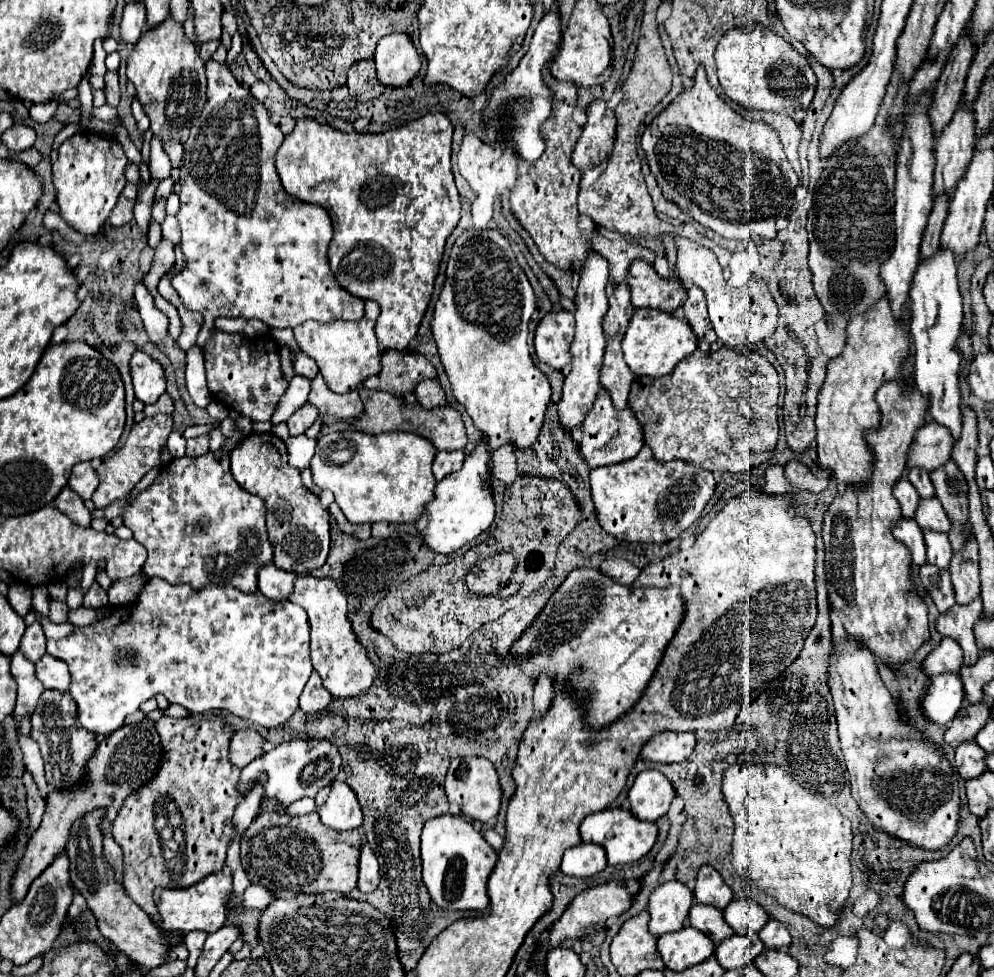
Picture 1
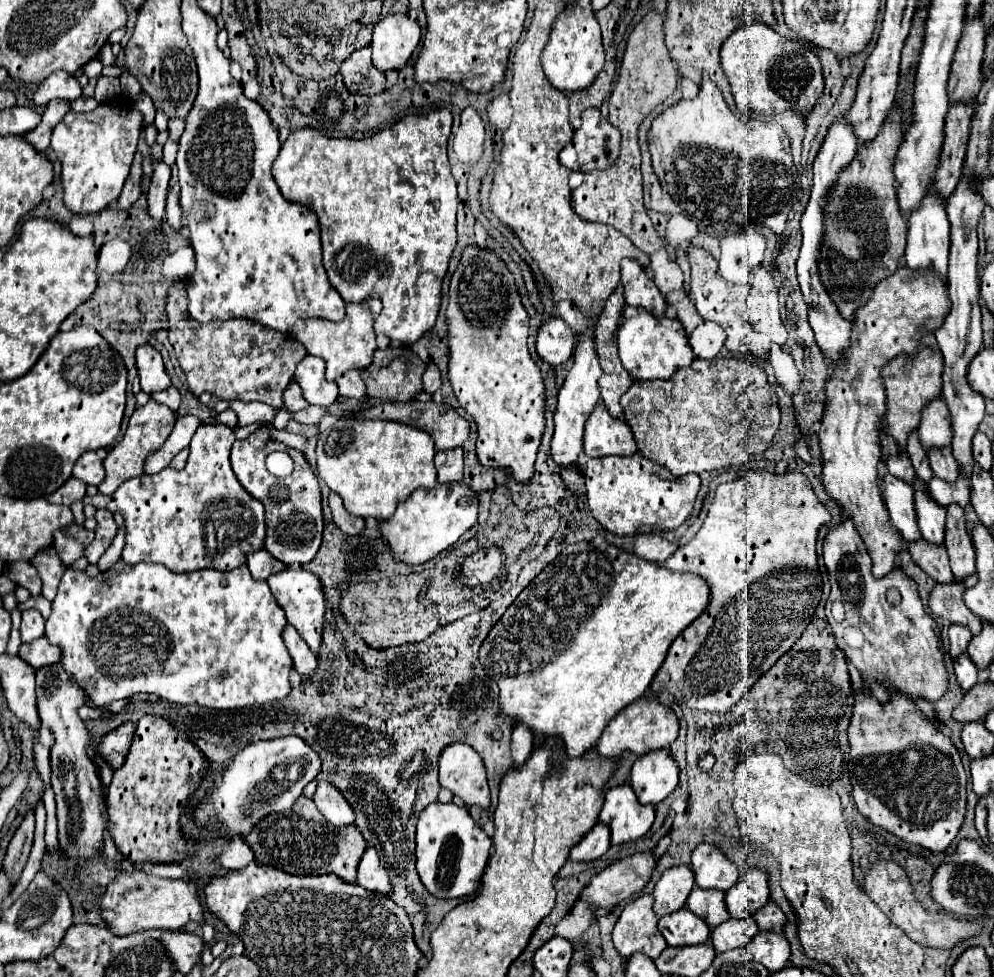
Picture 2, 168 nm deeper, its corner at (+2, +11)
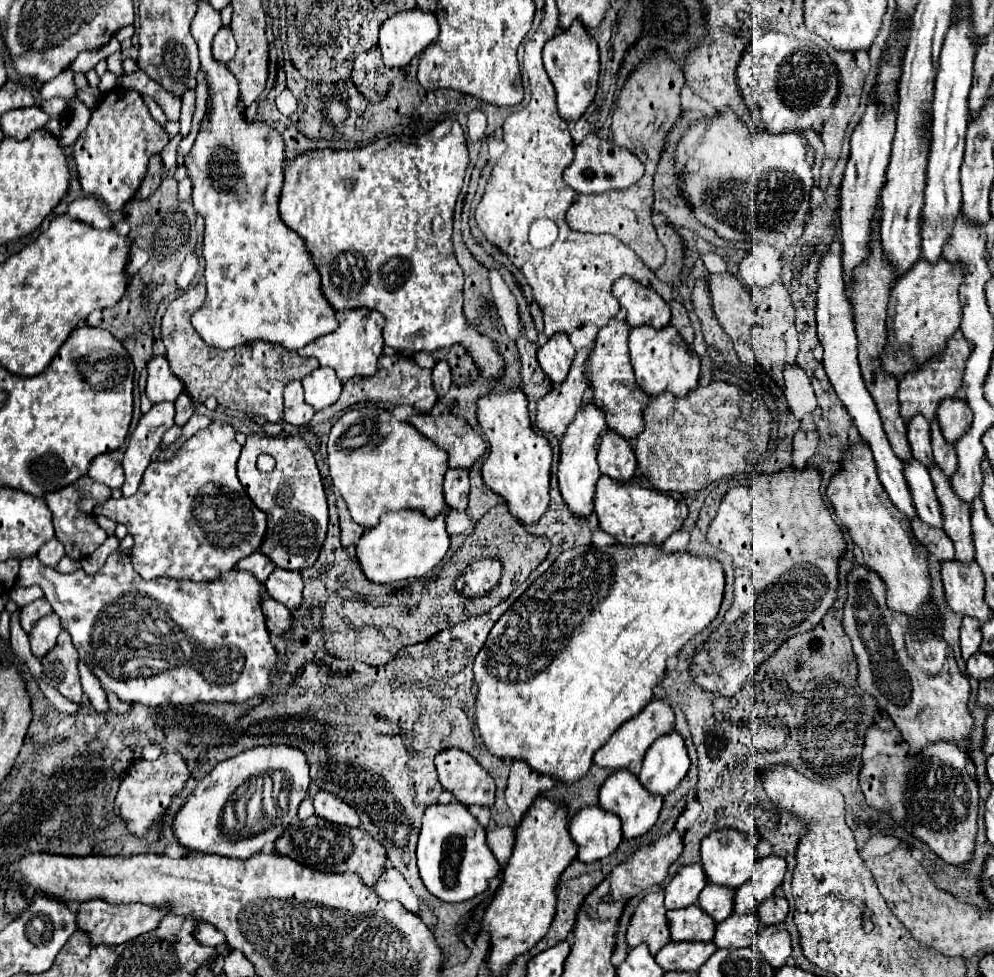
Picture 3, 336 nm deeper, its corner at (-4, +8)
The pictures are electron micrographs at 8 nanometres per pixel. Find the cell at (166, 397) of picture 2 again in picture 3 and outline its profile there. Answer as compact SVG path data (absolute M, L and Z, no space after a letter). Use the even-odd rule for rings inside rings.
M183 392L177 400L175 400L175 424L183 426L193 414L193 406L191 406L191 398Z

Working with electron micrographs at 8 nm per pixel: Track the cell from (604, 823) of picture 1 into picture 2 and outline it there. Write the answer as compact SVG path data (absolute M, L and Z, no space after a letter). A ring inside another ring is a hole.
M615 785L605 791L599 821L609 825L611 843L627 843L641 839L653 825L653 805L641 805L631 785Z

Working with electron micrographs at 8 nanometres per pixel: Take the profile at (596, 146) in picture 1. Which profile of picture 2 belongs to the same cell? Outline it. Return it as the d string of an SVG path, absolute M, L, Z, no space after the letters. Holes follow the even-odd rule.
M591 107L591 109L583 111L581 127L575 131L571 143L567 147L563 147L563 151L559 153L559 161L569 171L579 171L579 173L607 169L611 165L615 165L615 161L619 159L619 141L621 141L621 133L607 119L603 119L599 109Z

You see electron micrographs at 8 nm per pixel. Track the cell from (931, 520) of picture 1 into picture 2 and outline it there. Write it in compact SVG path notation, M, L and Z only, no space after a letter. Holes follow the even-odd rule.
M961 471L961 473L959 473L959 481L955 481L955 483L945 483L943 479L933 477L933 479L929 481L929 493L931 493L931 497L933 497L939 505L943 505L943 507L947 507L947 505L951 505L951 503L957 503L957 505L961 505L961 507L967 507L967 503L969 503L969 493L971 493L971 487L969 487L969 485L971 485L969 479L967 479L965 473Z

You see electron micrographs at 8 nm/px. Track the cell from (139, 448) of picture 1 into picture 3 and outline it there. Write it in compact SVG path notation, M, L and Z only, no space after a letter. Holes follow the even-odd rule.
M173 402L155 404L147 414L141 416L137 428L129 438L125 458L121 462L125 470L125 482L121 486L123 496L133 496L137 492L141 476L149 466L163 432L167 432L175 424L173 418L175 418Z

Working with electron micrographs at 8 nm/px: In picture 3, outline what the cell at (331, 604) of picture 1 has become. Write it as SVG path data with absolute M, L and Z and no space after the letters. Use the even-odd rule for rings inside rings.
M275 568L265 580L265 586L269 596L287 606L289 610L303 608L303 578L299 572Z

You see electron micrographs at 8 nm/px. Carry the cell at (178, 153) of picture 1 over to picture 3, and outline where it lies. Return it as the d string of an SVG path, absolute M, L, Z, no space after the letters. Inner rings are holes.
M189 92L187 96L183 96L183 106L181 106L181 136L187 136L191 132L191 120L193 120L193 112L195 112L195 92Z

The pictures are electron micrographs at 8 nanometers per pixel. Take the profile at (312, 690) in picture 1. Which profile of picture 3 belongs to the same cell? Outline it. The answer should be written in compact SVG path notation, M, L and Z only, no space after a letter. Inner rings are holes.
M265 596L265 618L267 618L267 628L271 634L285 636L293 628L293 616L289 608L279 604L277 600Z

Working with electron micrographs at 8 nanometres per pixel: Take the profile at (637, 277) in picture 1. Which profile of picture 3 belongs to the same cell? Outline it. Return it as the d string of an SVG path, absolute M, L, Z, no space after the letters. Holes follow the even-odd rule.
M621 276L613 284L613 296L627 308L627 322L631 328L643 324L663 328L669 324L669 306L651 286L643 286L631 276Z

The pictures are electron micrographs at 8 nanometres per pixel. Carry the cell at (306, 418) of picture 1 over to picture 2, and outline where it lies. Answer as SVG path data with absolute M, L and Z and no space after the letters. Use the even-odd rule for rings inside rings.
M291 381L287 385L287 389L283 391L283 403L285 403L287 411L301 411L301 409L309 407L309 403L303 399L303 395L299 391L299 385L295 381Z

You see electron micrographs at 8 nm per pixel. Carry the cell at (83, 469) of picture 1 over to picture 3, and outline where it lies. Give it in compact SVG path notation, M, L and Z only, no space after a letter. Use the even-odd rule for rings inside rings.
M101 454L101 456L93 458L87 474L89 474L89 478L93 478L109 488L121 488L123 480L125 480L121 464L111 454Z

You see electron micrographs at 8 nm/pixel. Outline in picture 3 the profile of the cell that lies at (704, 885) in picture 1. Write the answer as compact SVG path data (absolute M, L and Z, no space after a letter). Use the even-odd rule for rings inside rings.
M735 830L711 832L701 842L701 862L703 862L703 870L707 874L707 882L727 886L727 888L739 888L743 882L749 880L749 876L755 874L757 864L763 860L759 857L755 865L755 854L757 854L757 850L755 850L753 842L749 838L745 838L743 834L739 834Z

